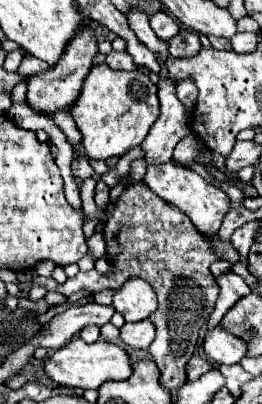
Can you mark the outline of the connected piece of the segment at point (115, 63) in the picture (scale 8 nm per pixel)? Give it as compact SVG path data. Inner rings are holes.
M111 52L107 54L105 62L113 68L113 70L135 70L135 62L127 52Z

